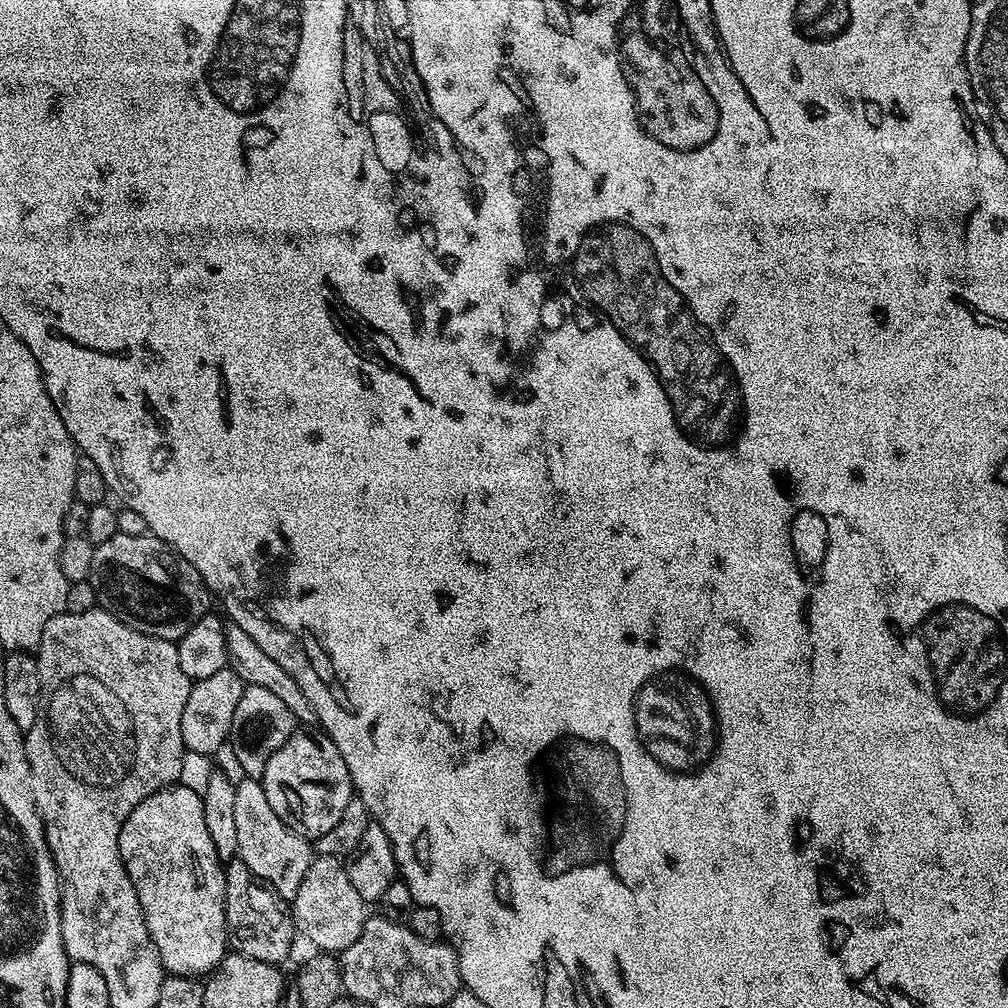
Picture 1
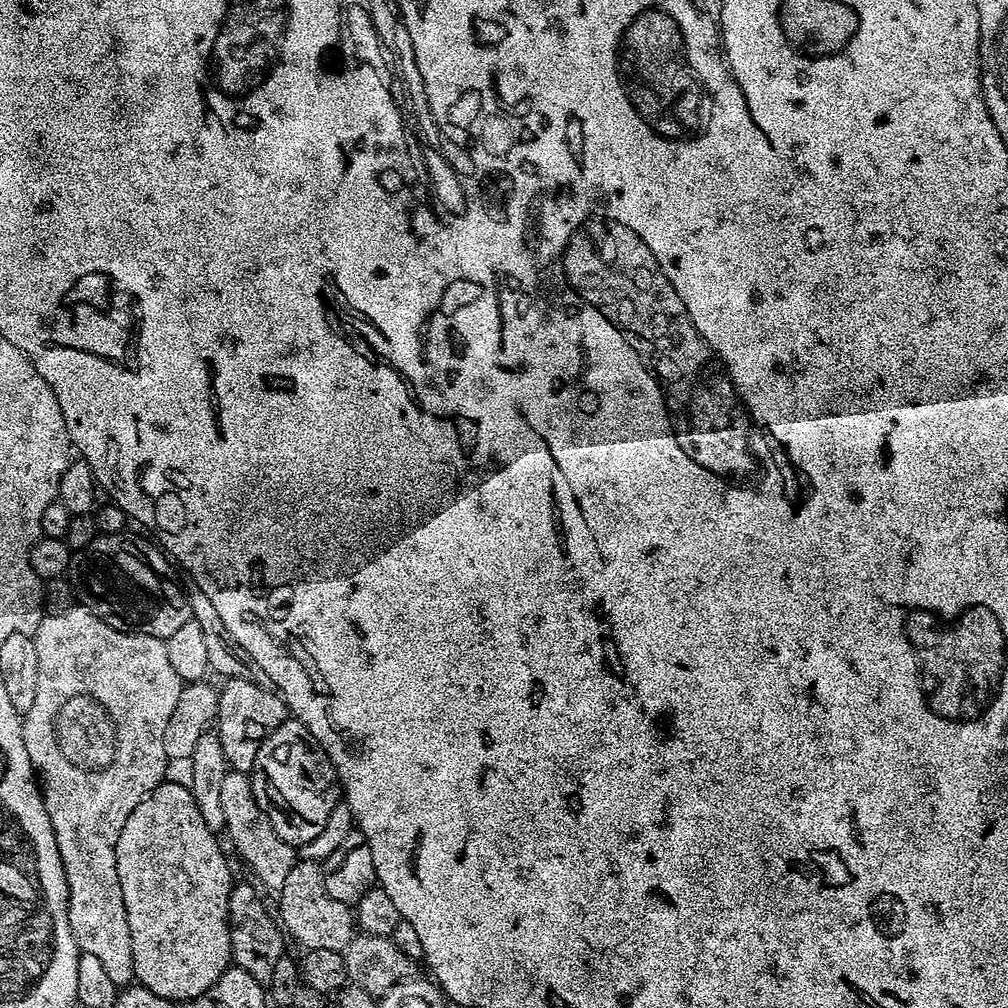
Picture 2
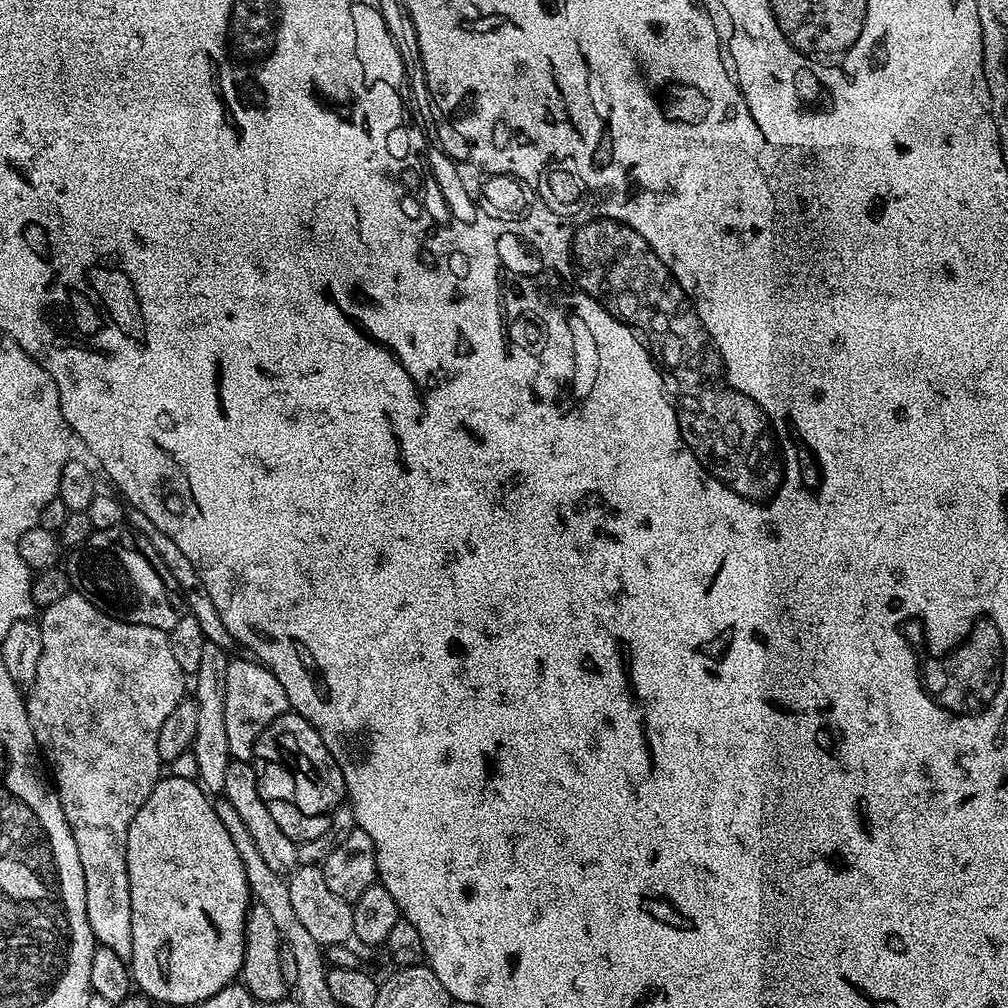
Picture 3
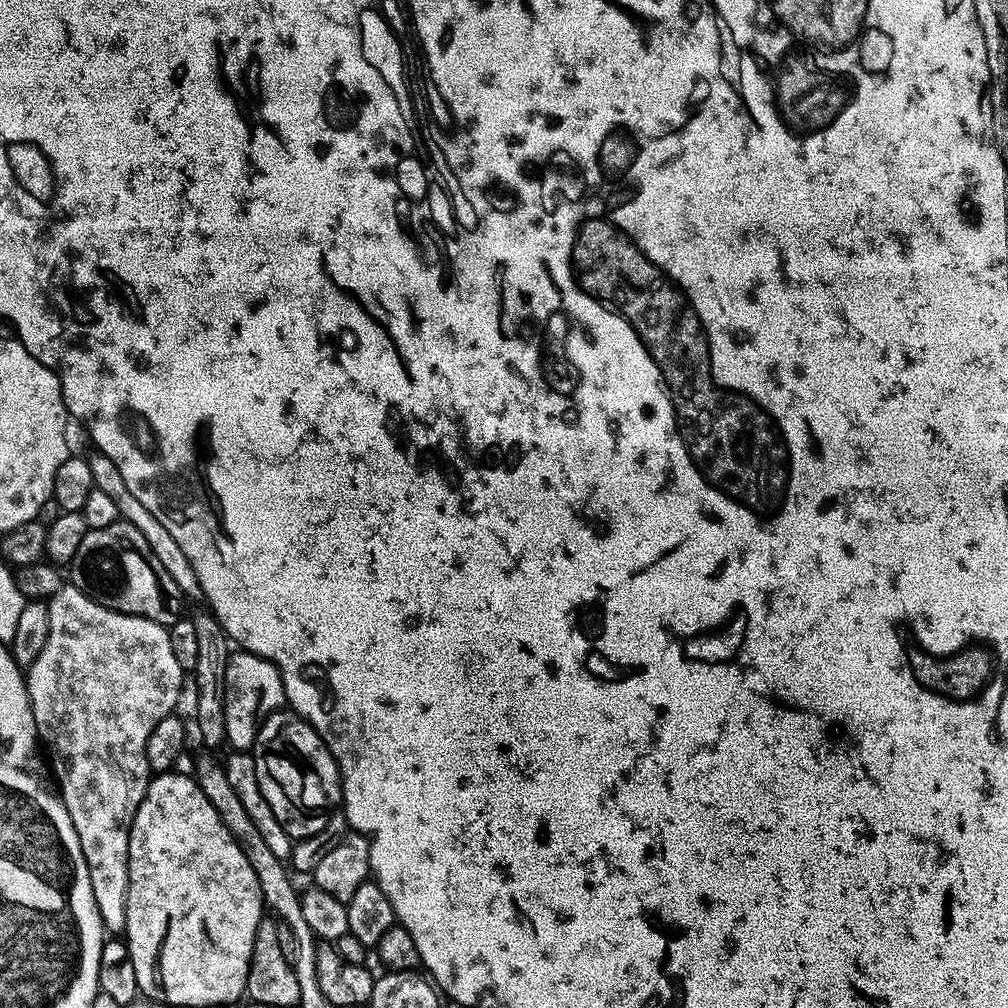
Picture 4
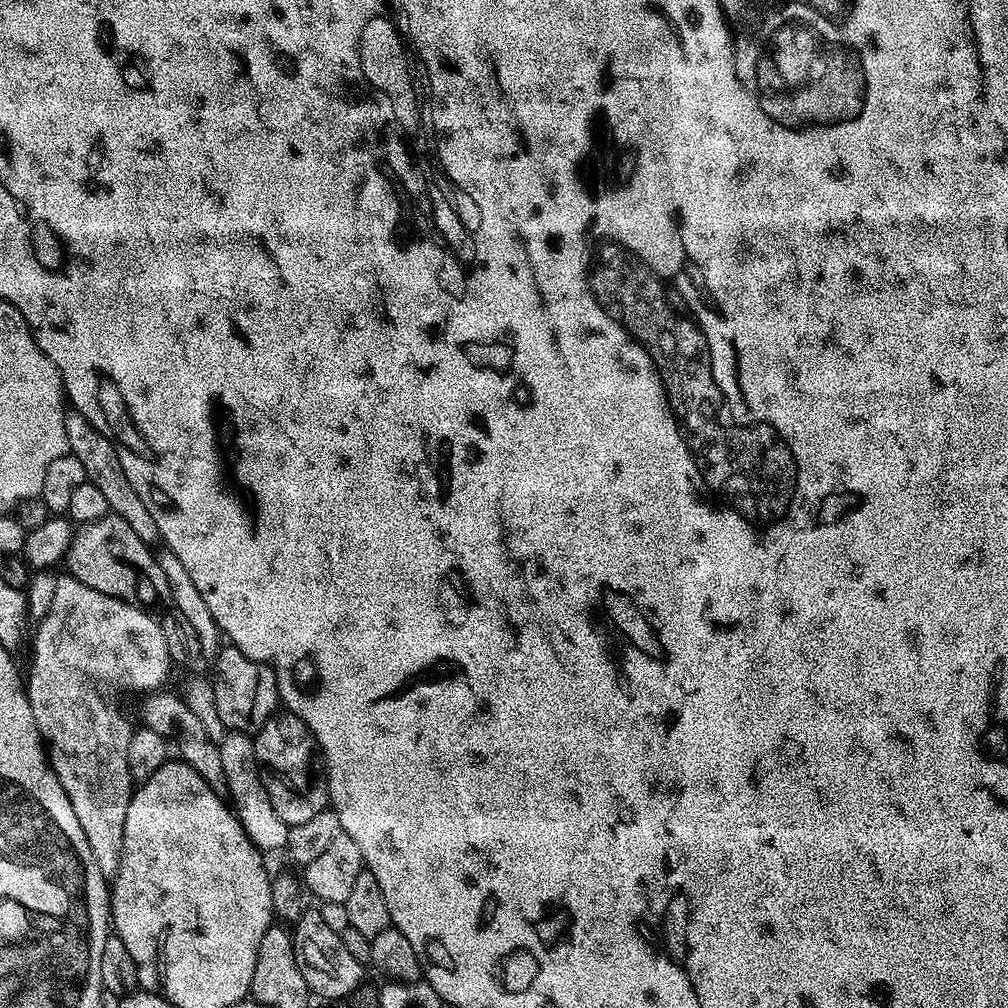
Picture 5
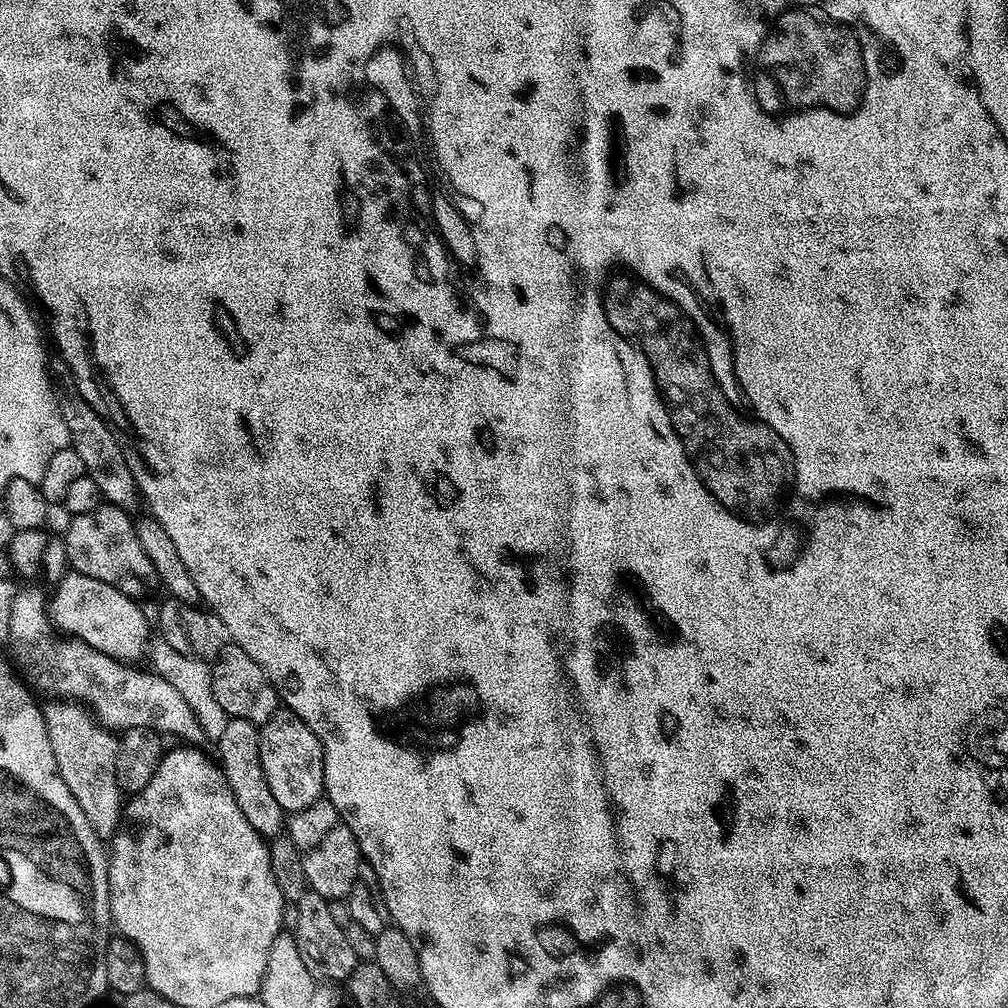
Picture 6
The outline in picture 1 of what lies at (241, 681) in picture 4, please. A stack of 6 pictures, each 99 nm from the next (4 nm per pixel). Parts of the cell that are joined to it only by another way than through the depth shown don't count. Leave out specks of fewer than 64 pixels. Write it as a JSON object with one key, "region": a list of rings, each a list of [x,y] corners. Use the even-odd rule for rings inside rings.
{"region":[[[247,685],[238,698],[238,710],[234,710],[234,722],[230,726],[228,744],[232,748],[232,756],[241,768],[243,775],[250,780],[263,781],[266,762],[282,747],[292,733],[297,731],[298,722],[294,714],[290,714],[278,694],[270,694],[270,690],[262,690],[262,686]]]}

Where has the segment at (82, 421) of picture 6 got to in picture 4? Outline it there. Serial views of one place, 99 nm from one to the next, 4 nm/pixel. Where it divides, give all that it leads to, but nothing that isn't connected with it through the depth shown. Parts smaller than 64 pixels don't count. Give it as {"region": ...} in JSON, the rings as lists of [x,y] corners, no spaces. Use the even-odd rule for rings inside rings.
{"region":[[[93,451],[91,455],[87,457],[87,462],[92,475],[92,487],[103,490],[118,506],[120,519],[125,520],[130,526],[134,526],[134,530],[138,530],[138,534],[142,534],[142,538],[146,538],[146,542],[150,542],[150,550],[154,550],[154,558],[158,558],[158,562],[162,562],[166,574],[170,574],[170,578],[174,578],[174,582],[178,582],[178,590],[189,599],[191,597],[199,599],[201,597],[200,587],[198,586],[198,577],[194,575],[194,566],[190,566],[190,561],[187,560],[186,554],[182,554],[178,542],[174,542],[174,538],[170,538],[166,526],[162,526],[162,522],[158,522],[158,518],[154,518],[154,514],[150,514],[150,510],[146,510],[146,506],[142,506],[142,502],[138,502],[138,498],[134,498],[134,494],[130,494],[126,482],[122,479],[122,474],[118,472],[118,466],[114,466],[114,462],[110,462],[110,458],[106,458],[106,454]]]}

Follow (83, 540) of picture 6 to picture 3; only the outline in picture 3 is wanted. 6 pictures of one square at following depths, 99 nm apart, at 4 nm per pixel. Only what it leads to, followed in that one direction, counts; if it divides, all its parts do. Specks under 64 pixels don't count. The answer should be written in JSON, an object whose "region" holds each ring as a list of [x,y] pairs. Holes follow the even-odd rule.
{"region":[[[128,526],[93,531],[90,539],[81,548],[71,549],[72,556],[66,560],[66,571],[71,587],[79,595],[86,597],[98,610],[102,610],[106,615],[113,616],[115,620],[121,620],[127,624],[137,624],[138,626],[150,626],[157,628],[160,632],[168,633],[178,626],[178,622],[186,614],[184,603],[184,593],[181,592],[174,574],[162,562],[158,550],[146,537]]]}

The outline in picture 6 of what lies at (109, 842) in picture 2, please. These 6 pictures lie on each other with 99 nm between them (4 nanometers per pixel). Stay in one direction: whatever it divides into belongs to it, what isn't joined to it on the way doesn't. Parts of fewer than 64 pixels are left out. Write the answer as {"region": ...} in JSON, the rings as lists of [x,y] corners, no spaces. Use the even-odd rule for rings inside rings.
{"region":[[[71,570],[54,585],[53,592],[56,593],[53,596],[51,593],[48,615],[57,633],[83,640],[94,650],[116,660],[140,662],[143,656],[145,659],[150,644],[147,640],[148,620],[133,597],[114,590],[114,586],[106,586],[106,582],[98,582],[98,578]],[[56,698],[45,703],[42,711],[62,782],[70,786],[70,794],[82,806],[82,814],[86,814],[86,822],[90,822],[96,835],[115,836],[122,819],[122,789],[116,781],[117,737],[82,704]]]}

